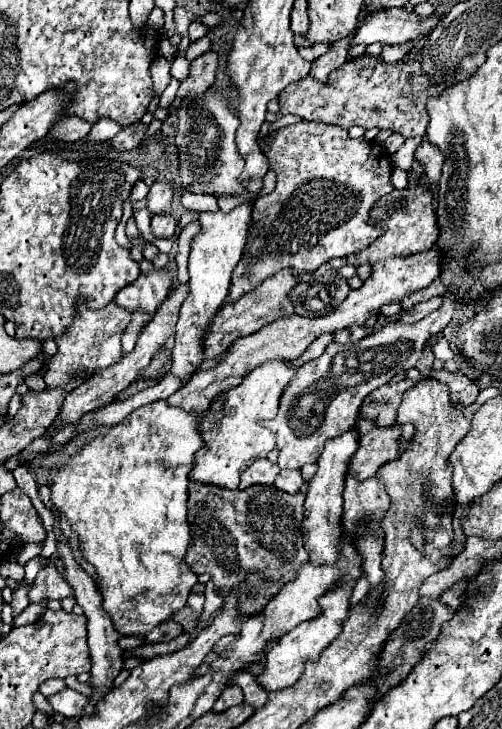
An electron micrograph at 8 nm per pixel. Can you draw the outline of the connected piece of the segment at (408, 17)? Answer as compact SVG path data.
M389 8L377 14L369 14L363 18L359 28L351 38L351 46L357 44L403 44L417 36L427 34L439 24L439 16L429 16L425 20L417 18L413 12L405 12L403 8Z

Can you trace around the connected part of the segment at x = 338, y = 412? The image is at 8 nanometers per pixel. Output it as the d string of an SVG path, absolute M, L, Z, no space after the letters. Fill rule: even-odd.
M445 298L441 308L415 324L389 322L375 334L357 342L331 342L319 358L303 364L281 396L279 414L269 422L269 430L277 436L277 464L281 468L301 468L307 462L317 462L317 456L329 438L341 436L353 428L363 398L387 384L393 376L413 368L421 358L425 342L443 332L453 318L453 312L453 300Z

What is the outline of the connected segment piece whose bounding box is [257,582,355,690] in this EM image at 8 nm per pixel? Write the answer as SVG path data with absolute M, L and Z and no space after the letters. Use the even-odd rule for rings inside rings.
M345 582L329 592L325 592L319 600L321 606L321 614L309 622L301 622L297 628L293 628L291 632L287 632L267 654L267 662L265 662L265 672L257 678L259 684L265 690L283 690L293 686L301 672L305 670L305 662L313 660L317 662L321 652L341 634L341 624L345 624L345 616L349 616L349 608L351 608L351 594L353 594L353 586L355 582Z

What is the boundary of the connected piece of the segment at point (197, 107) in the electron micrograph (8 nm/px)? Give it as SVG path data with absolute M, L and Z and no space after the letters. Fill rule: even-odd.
M213 88L203 94L187 96L171 110L177 112L175 146L179 150L181 188L191 194L211 194L215 198L243 194L249 180L239 180L245 160L237 152L235 142L235 132L241 122L231 110L229 98L221 90Z

